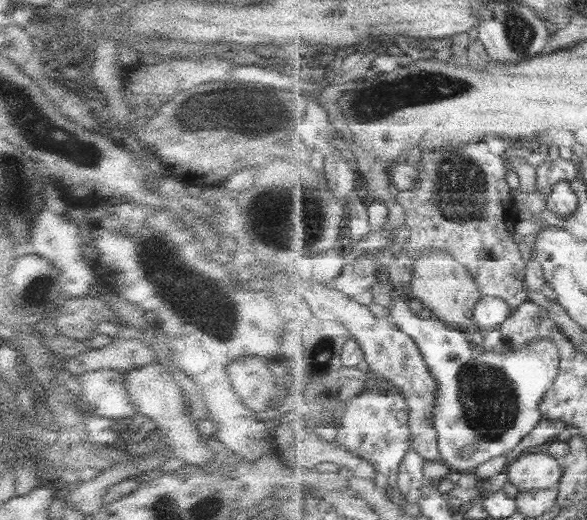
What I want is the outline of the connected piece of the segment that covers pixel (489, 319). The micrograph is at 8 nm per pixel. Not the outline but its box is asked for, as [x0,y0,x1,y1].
[473,296,511,332]

